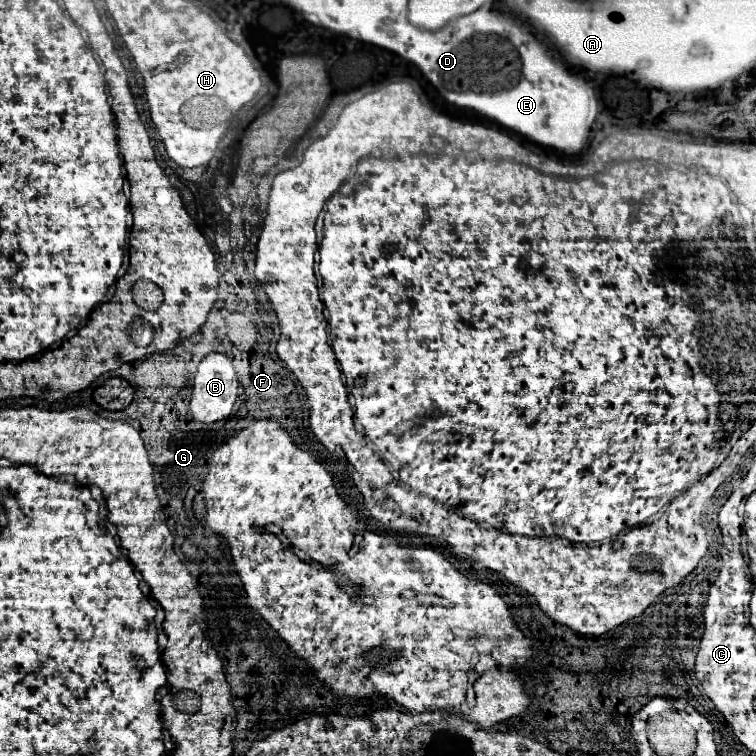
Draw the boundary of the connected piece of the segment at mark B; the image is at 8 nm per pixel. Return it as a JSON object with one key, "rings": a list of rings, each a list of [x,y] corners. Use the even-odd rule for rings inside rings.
{"rings":[[[211,352],[197,368],[189,412],[197,422],[217,422],[231,414],[239,382],[231,360],[225,354]]]}

